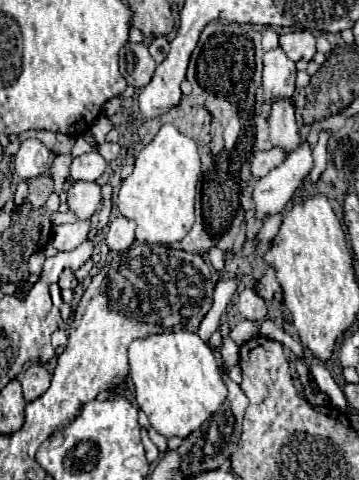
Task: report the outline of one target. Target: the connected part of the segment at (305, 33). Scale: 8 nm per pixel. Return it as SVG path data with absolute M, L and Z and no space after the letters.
M296 30L280 36L280 48L292 60L312 60L316 54L316 40L310 30Z

